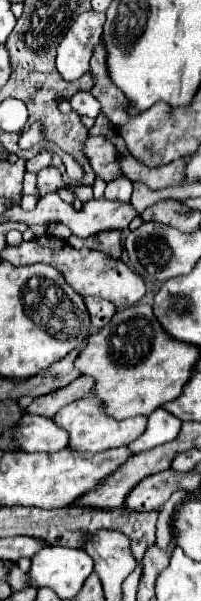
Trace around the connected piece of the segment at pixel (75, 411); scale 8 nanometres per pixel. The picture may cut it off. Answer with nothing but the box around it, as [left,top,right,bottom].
[54,394,146,452]

